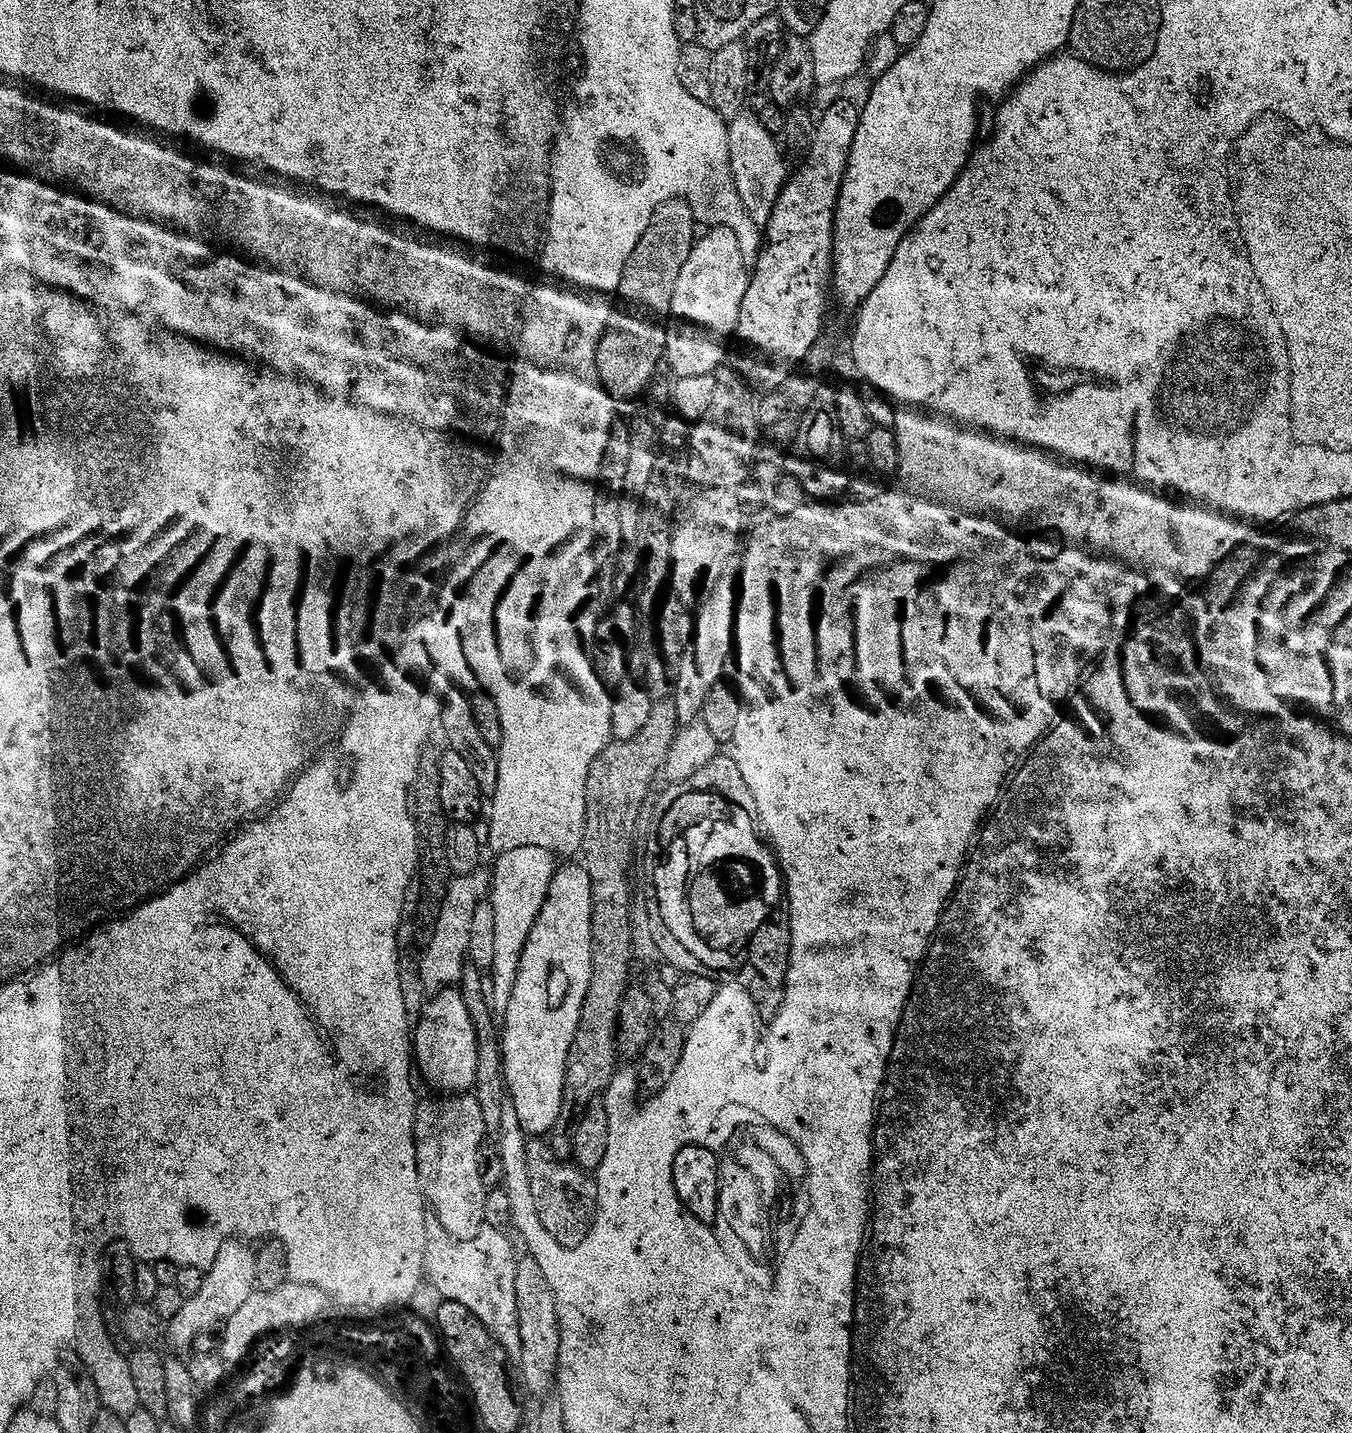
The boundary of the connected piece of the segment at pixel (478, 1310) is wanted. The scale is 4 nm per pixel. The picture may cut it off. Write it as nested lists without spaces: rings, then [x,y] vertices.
[[[429,1219],[424,1255],[427,1283],[432,1283],[444,1300],[453,1300],[466,1306],[466,1310],[470,1310],[470,1314],[474,1314],[474,1318],[478,1318],[478,1322],[482,1322],[482,1326],[490,1330],[490,1334],[504,1347],[509,1358],[518,1358],[522,1354],[515,1297],[517,1261],[518,1253],[512,1249],[511,1242],[492,1226],[482,1229],[478,1238],[462,1242],[446,1234],[446,1230],[436,1219]]]

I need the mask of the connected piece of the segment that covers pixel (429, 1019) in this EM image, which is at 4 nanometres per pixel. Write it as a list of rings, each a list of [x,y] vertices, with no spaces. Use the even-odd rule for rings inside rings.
[[[444,989],[437,993],[429,1001],[419,1020],[413,1035],[414,1062],[419,1075],[421,1072],[430,1085],[446,1090],[445,1093],[448,1094],[471,1091],[477,1078],[477,1032],[459,989]]]

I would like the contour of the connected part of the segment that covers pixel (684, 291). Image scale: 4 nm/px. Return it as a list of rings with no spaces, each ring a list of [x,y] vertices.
[[[712,226],[707,230],[709,232],[705,236],[703,233],[690,250],[690,258],[686,258],[686,266],[682,266],[682,274],[678,274],[678,286],[674,286],[672,319],[668,322],[666,364],[672,367],[672,376],[676,378],[712,375],[722,367],[729,355],[730,341],[733,339],[742,310],[742,298],[746,298],[748,289],[750,270],[746,262],[742,262],[738,234],[734,234],[734,230],[719,226]]]

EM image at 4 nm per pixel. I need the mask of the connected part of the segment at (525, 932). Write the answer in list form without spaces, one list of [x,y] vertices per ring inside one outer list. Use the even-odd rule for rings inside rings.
[[[522,846],[518,850],[499,853],[500,860],[494,867],[490,903],[494,910],[494,966],[490,969],[490,1003],[497,1017],[504,1017],[510,1006],[510,998],[514,994],[514,982],[518,982],[518,970],[522,962],[522,950],[526,950],[526,942],[530,938],[530,930],[534,930],[534,922],[538,922],[538,914],[548,897],[550,882],[558,867],[558,860],[553,853],[542,850],[538,846]]]

